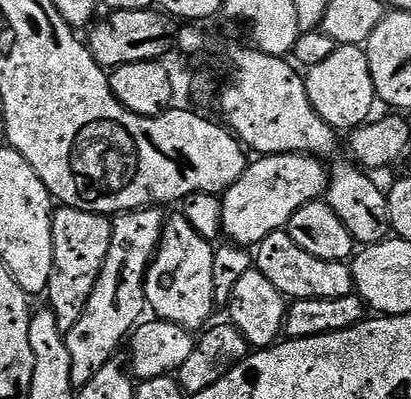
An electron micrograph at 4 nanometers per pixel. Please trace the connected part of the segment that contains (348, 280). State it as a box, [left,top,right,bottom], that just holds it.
[255,230,354,299]

